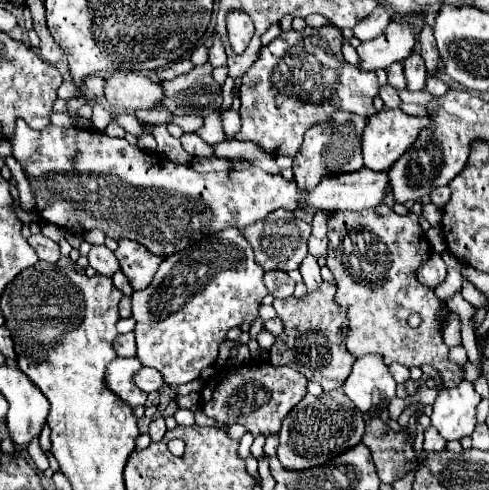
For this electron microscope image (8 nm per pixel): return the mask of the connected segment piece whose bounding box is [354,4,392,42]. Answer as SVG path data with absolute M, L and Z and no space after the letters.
M380 4L380 6L374 8L374 12L372 12L366 20L362 20L362 22L358 24L358 28L354 28L354 36L356 36L358 40L362 40L362 42L374 40L374 38L378 38L378 36L382 34L382 30L388 26L390 18L392 18L392 12Z

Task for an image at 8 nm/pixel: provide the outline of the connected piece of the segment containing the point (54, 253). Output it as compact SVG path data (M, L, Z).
M32 234L32 236L28 238L28 242L30 242L30 246L36 250L36 254L38 254L40 260L52 262L52 264L58 262L58 258L60 258L60 248L58 248L56 242L52 242L50 238L46 238L46 236L42 236L42 234Z

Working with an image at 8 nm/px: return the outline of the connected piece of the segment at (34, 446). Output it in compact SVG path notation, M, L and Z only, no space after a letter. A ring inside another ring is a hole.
M39 437L34 438L29 443L27 450L39 471L44 472L49 468L48 458L43 453L41 447L40 447L40 444L39 444Z

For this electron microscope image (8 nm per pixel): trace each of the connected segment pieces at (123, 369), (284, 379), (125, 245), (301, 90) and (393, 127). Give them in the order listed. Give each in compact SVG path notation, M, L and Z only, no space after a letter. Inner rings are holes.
M116 358L112 360L112 364L108 364L104 374L106 388L110 388L124 404L132 408L144 406L146 402L146 394L138 390L132 382L132 376L138 368L142 368L138 358Z
M250 362L228 368L216 380L216 388L204 390L204 414L224 424L242 424L252 436L276 434L284 416L306 396L306 378L290 366Z
M118 240L116 258L134 290L146 288L152 282L152 276L156 274L160 262L164 260L162 256L148 252L142 244L130 240Z
M332 24L322 26L320 30L316 28L304 28L302 32L290 30L282 32L274 42L262 48L260 58L254 62L254 66L244 74L242 86L240 86L240 118L242 118L242 130L236 136L238 140L250 140L258 146L262 146L268 154L272 156L294 156L298 148L302 146L302 136L304 132L320 122L330 118L330 108L336 110L350 110L354 114L362 116L372 116L376 112L372 100L378 94L378 80L374 72L362 72L360 68L348 64L342 56L342 32L334 28Z
M384 108L376 112L376 116L368 118L368 126L362 136L362 154L364 154L364 166L370 170L386 172L418 138L418 132L422 128L428 128L430 120L428 118L414 118L406 116L400 108Z

